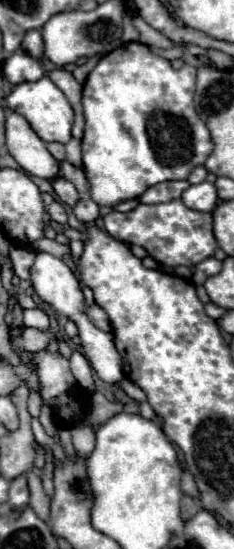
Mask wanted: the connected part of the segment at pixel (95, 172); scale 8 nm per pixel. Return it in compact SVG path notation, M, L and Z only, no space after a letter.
M128 42L106 54L84 84L86 128L82 138L84 172L92 186L92 200L100 206L114 206L122 200L138 198L144 190L166 180L186 180L190 170L202 166L212 154L212 138L194 108L196 68L174 68L170 60L154 54L146 44Z

